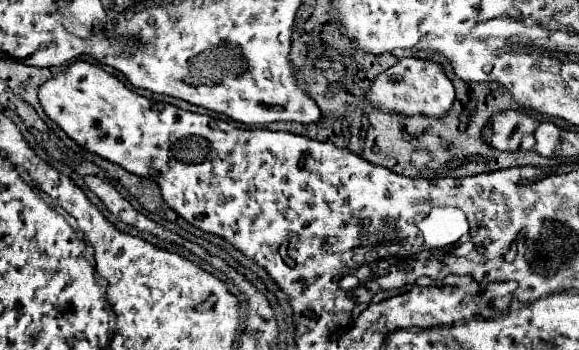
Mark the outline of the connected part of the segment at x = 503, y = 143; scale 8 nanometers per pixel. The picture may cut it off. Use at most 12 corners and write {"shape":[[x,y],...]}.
{"shape":[[506,110],[492,118],[498,150],[514,152],[524,134],[534,132],[536,118]]}

